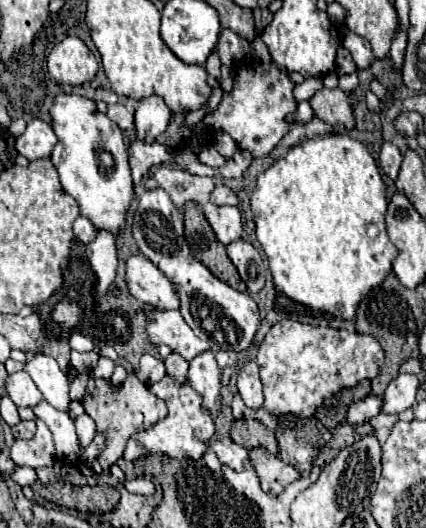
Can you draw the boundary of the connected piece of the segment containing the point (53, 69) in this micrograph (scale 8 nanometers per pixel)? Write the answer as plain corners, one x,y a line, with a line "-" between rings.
76,36
64,38
48,54
48,76
56,84
78,86
90,82
96,76
96,72
98,72
96,56

